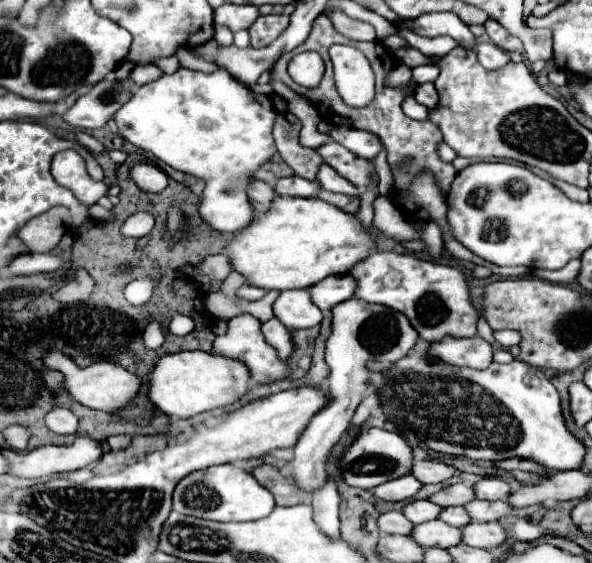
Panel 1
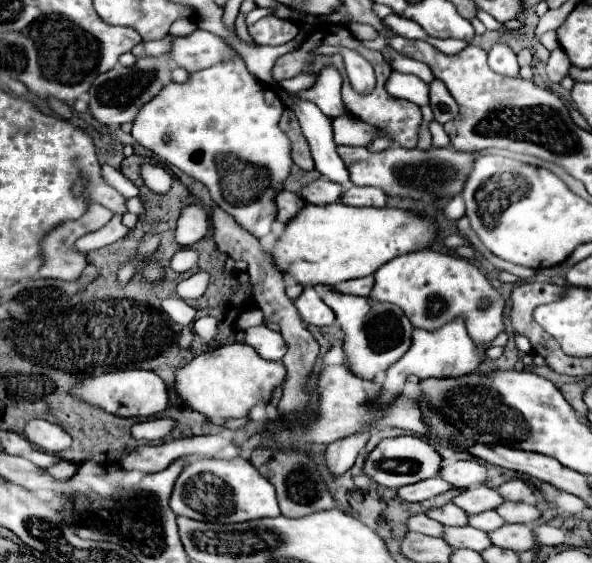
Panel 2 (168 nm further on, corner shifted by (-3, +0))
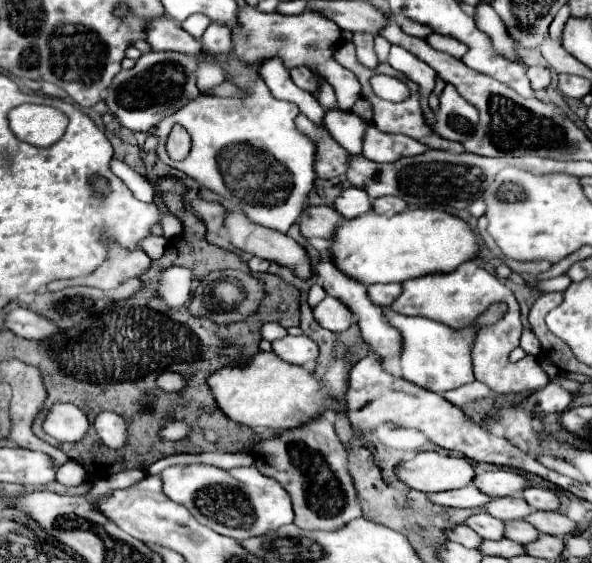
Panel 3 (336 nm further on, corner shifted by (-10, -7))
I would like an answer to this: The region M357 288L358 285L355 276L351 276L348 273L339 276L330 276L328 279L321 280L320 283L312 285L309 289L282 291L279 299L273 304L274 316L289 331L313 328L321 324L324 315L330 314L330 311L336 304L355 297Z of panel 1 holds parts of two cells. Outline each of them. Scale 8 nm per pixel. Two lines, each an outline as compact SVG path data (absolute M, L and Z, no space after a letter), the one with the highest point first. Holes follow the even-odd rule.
M348 273L321 280L320 283L312 285L309 292L311 292L314 304L320 308L324 315L328 315L336 304L355 297L357 288L355 276Z
M309 289L282 291L273 304L274 316L289 331L313 328L320 325L324 313L312 301Z

